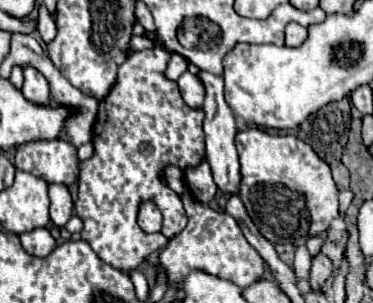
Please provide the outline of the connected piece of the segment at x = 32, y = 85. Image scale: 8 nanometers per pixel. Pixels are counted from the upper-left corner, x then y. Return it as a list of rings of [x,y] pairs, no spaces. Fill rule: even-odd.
[[[26,65],[22,71],[24,71],[24,87],[22,87],[24,97],[28,97],[30,101],[44,101],[44,105],[48,105],[50,89],[48,89],[46,77],[30,65]]]

